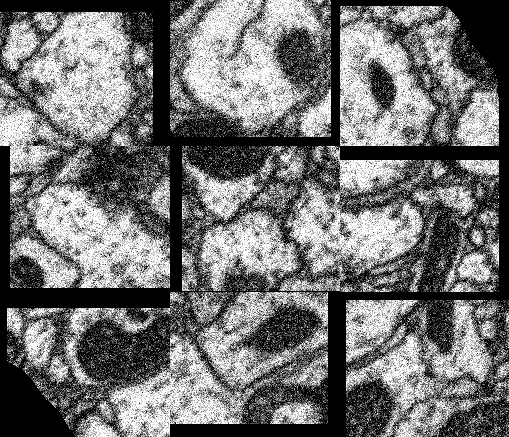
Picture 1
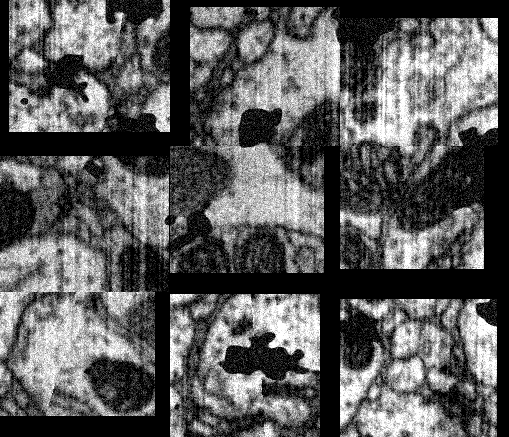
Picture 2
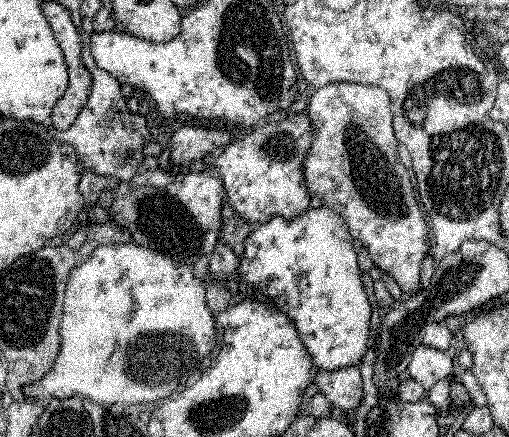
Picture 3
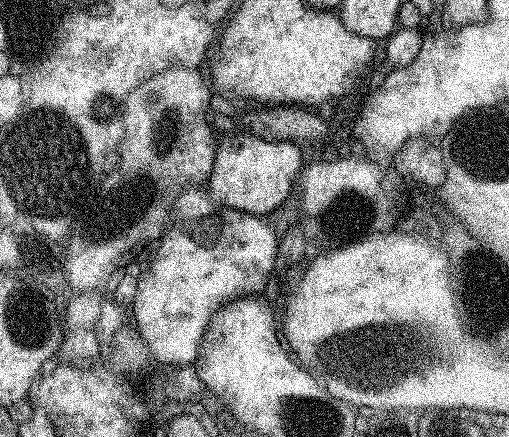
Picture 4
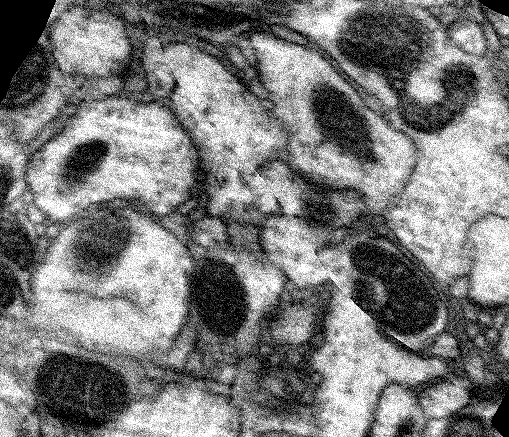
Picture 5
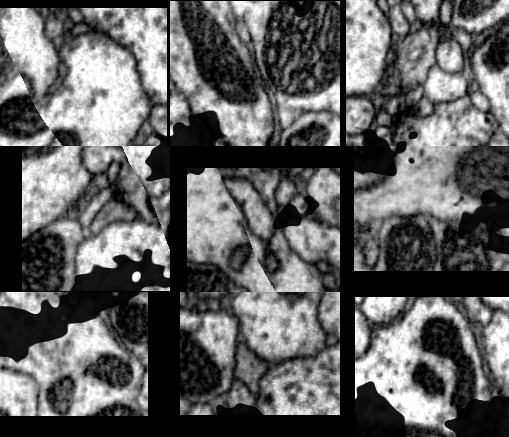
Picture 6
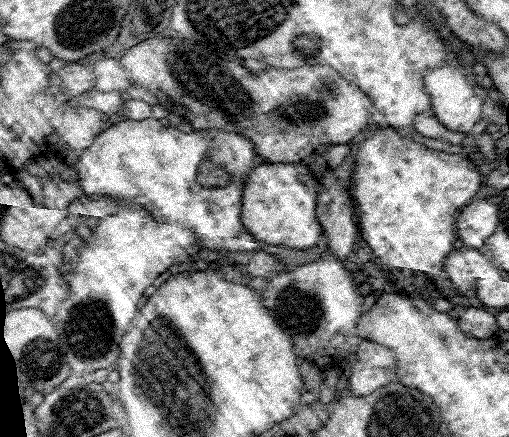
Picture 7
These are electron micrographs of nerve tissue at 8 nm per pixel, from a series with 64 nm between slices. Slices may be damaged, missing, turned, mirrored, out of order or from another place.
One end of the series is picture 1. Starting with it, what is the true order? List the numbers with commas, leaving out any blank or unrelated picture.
1, 5, 3, 6, 2, 4, 7

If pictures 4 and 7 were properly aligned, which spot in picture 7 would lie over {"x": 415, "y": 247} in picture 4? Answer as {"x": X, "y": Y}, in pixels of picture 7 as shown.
{"x": 285, "y": 383}

